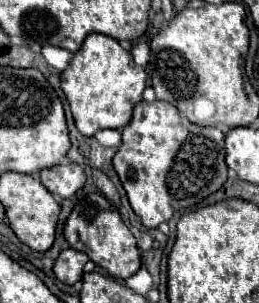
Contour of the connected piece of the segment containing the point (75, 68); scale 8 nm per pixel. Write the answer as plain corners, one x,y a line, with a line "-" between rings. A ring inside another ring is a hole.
90,34
74,54
70,66
60,74
62,90
72,108
76,128
84,136
94,136
104,128
124,128
126,122
130,122
134,106
142,102
146,78
146,70
136,66
132,54
106,34

